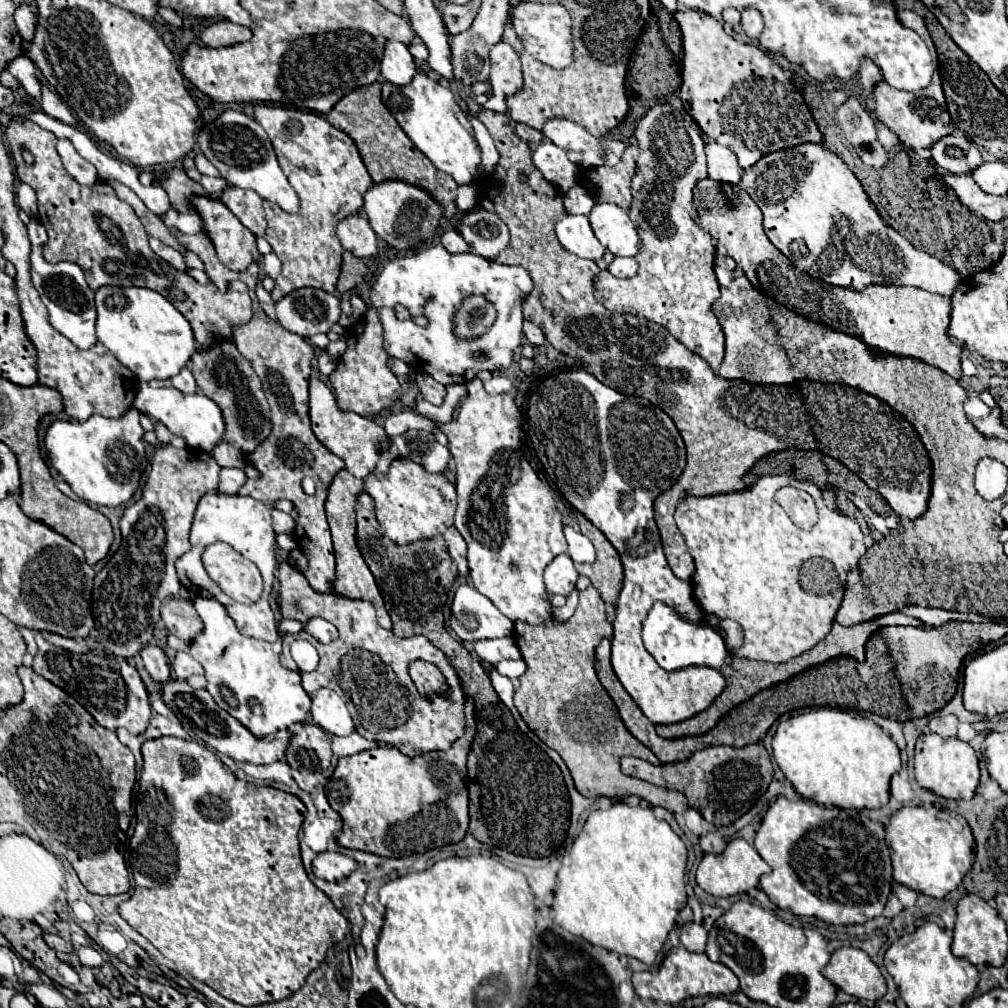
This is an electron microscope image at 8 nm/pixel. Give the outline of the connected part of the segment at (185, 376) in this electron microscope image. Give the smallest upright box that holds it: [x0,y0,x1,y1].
[169,367,197,393]

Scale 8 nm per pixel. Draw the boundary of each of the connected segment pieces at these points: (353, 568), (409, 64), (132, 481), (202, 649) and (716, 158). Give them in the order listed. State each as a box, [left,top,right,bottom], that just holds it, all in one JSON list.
[[325,469,391,629],[381,41,417,87],[45,407,147,507],[189,597,311,737],[705,141,743,185]]

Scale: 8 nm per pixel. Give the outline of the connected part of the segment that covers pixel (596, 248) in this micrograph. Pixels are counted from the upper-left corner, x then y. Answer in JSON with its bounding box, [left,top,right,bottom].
[555,215,605,261]

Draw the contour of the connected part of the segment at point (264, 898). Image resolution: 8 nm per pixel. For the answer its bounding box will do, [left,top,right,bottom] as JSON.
[119,737,351,1007]

